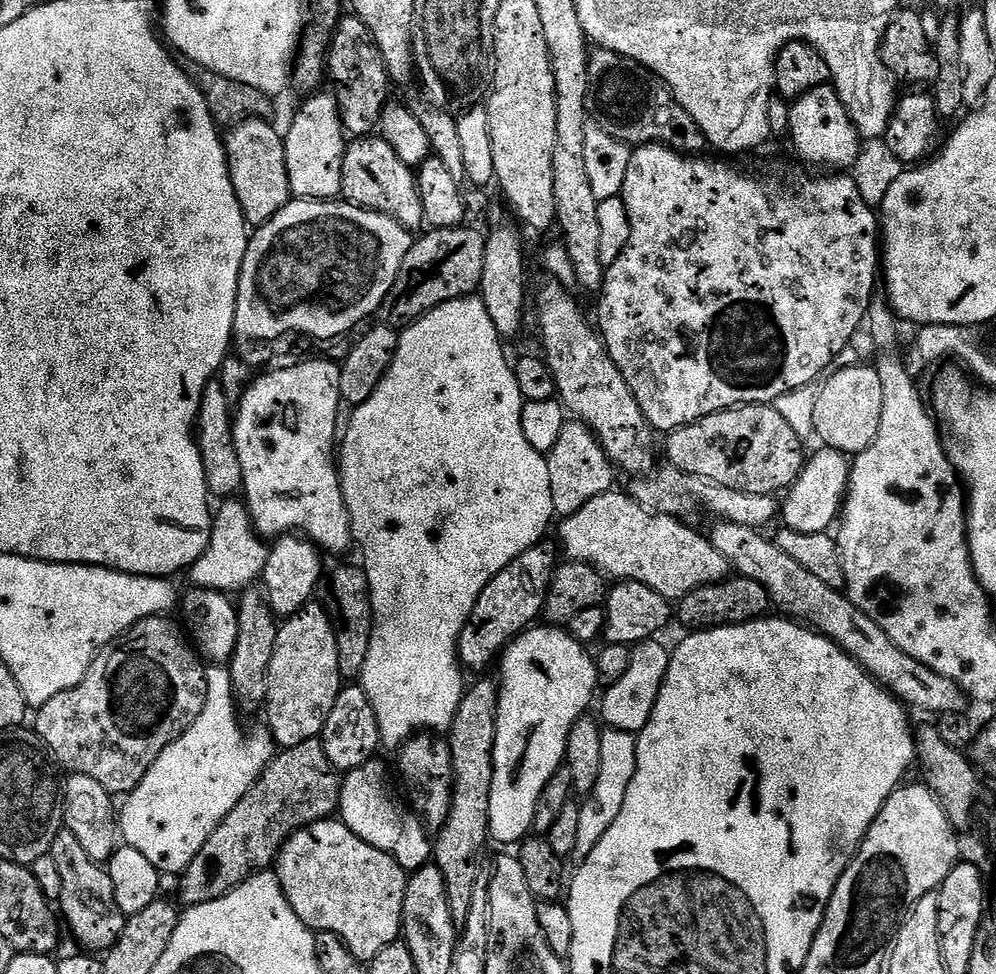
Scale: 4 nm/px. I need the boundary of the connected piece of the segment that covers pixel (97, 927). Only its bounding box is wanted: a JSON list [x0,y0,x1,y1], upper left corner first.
[50,830,126,954]

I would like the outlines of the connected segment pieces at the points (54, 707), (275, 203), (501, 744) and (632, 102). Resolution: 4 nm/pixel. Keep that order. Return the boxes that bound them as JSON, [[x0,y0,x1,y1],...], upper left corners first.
[[34,614,208,798],[222,118,292,226],[488,626,598,845],[588,47,709,154]]

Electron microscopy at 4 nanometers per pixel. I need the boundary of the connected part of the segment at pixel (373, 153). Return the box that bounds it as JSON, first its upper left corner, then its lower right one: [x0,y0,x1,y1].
[340,138,424,230]

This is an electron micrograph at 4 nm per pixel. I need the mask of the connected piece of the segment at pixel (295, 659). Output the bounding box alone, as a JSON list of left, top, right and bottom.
[266,606,342,749]

